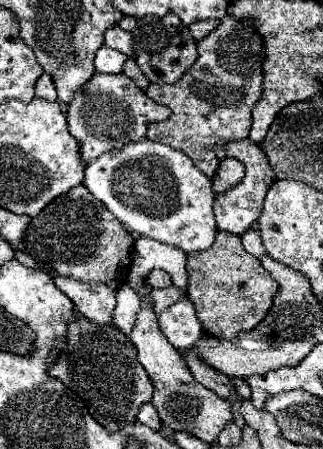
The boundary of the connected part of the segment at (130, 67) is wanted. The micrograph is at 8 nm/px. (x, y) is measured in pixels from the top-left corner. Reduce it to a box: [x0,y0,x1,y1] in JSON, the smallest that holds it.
[123,58,151,90]

